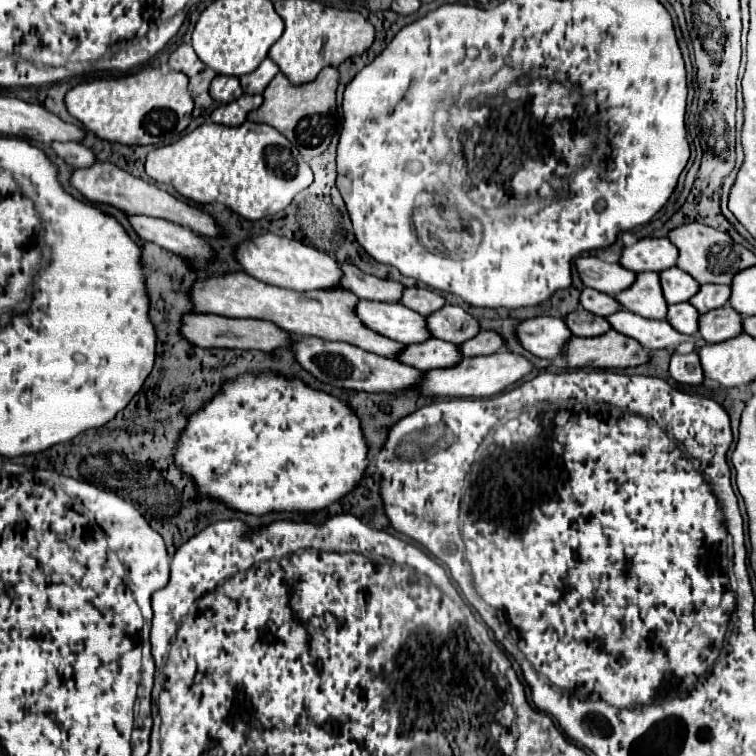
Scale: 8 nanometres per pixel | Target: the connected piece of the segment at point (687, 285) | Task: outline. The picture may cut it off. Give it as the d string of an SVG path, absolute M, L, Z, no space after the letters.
M679 267L661 271L659 279L661 279L661 289L667 303L689 301L699 289L699 283L693 277L689 277L689 273L683 273Z

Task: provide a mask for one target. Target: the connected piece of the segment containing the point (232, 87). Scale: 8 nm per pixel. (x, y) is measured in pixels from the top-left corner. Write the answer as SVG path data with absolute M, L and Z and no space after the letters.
M217 75L213 79L213 85L211 85L209 93L219 103L229 103L229 101L235 101L237 97L243 95L239 79L237 77L229 77L229 75Z

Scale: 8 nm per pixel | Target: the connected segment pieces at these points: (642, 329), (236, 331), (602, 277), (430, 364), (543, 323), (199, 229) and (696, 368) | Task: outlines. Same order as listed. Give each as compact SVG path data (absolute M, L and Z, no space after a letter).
M625 309L609 315L607 319L609 319L611 329L615 329L617 333L621 333L625 337L639 341L649 351L665 349L665 347L677 347L679 343L693 341L693 337L677 333L667 321L645 319L645 317L633 315L631 311L625 311Z
M185 313L181 317L181 335L197 347L205 349L261 349L273 351L275 347L289 345L289 333L279 329L269 321L259 319L229 319L221 315L203 315L203 313Z
M579 255L575 259L575 267L585 287L597 289L607 295L615 295L635 281L633 271L623 269L619 263L605 263L595 255Z
M429 339L419 345L405 345L401 351L401 357L397 361L411 365L419 371L429 371L435 367L449 367L459 363L463 357L459 353L459 347L441 339Z
M533 317L515 325L515 337L531 355L539 359L555 359L561 355L571 331L557 317Z
M95 161L89 169L73 169L69 181L85 199L89 199L93 203L99 201L99 203L105 203L105 205L113 205L113 207L117 207L125 213L131 213L131 215L137 213L137 215L149 215L149 217L161 217L161 219L167 219L167 221L175 221L175 223L185 225L191 231L195 231L199 235L205 235L205 237L221 237L221 229L201 209L191 207L185 201L169 195L167 191L161 191L155 185L149 185L143 179L137 179L137 177L129 175L127 171L119 169L113 163Z
M695 351L691 353L673 353L671 363L669 363L669 375L677 383L685 385L701 385L703 383L703 369L699 363L699 355Z

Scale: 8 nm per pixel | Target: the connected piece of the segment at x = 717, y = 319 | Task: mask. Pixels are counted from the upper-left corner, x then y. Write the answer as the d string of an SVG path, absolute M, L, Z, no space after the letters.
M723 305L699 317L699 335L707 343L727 341L731 337L737 337L743 331L741 321L743 321L741 315L733 311L731 305Z

